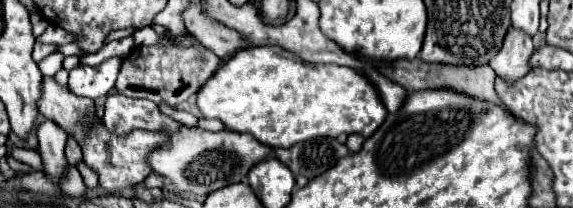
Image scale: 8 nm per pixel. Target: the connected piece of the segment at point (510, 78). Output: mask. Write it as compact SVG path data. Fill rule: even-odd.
M509 29L501 51L497 53L497 57L491 59L491 67L495 69L495 73L509 85L513 85L517 79L525 77L533 67L529 63L531 55L533 55L535 47L531 43L531 37L517 31L517 29Z

